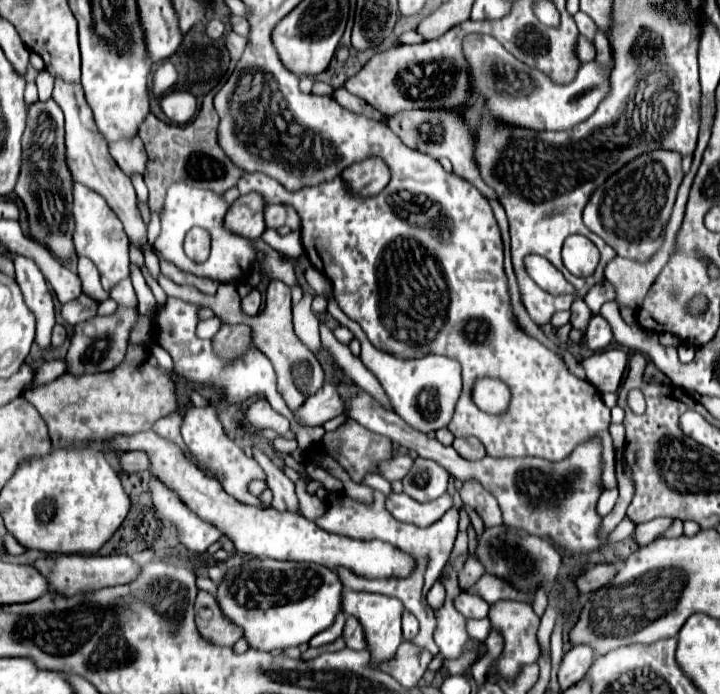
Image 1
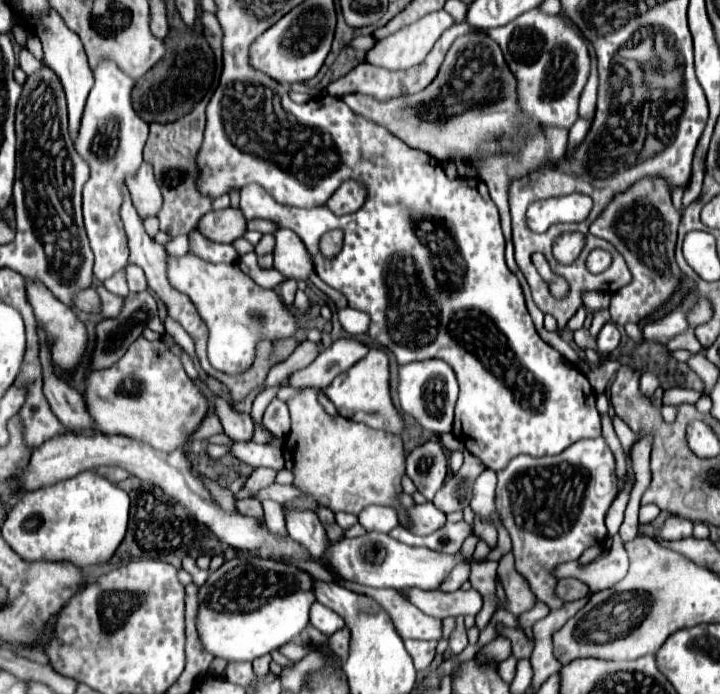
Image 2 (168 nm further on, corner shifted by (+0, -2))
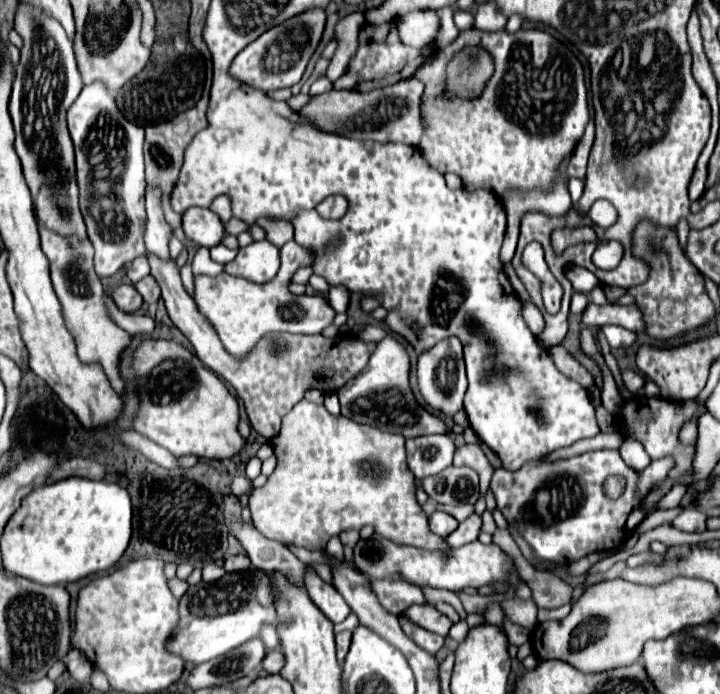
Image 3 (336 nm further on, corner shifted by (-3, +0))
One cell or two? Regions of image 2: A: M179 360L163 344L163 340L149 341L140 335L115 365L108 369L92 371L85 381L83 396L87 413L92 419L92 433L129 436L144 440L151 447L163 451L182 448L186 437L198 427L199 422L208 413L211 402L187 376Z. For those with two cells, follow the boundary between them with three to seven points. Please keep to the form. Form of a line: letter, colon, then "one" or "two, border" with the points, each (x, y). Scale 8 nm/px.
A: one

